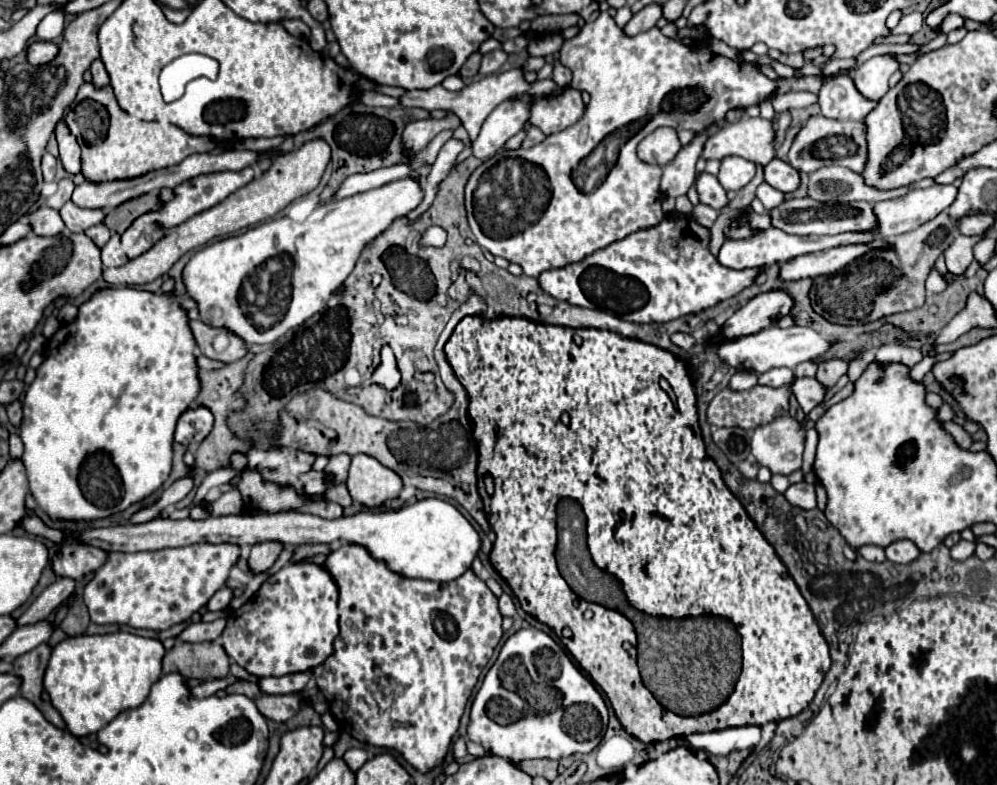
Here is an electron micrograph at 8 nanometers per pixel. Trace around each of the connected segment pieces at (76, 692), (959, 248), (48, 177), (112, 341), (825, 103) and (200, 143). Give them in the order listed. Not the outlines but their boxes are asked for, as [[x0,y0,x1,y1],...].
[[45,632,163,736],[945,236,981,276],[43,152,57,182],[19,288,199,520],[819,76,877,120],[73,84,217,182]]

